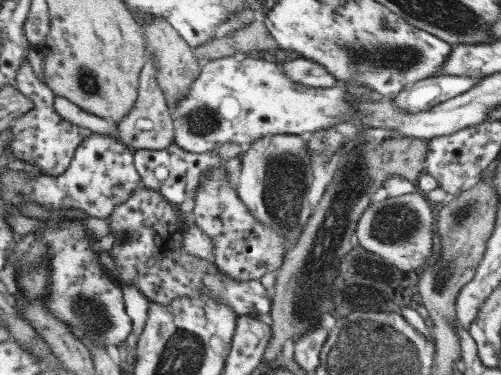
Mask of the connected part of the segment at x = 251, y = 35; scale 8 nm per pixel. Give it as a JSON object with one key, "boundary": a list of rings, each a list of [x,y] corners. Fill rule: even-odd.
{"boundary":[[[256,18],[250,26],[236,30],[232,36],[226,38],[210,38],[208,42],[200,44],[198,48],[192,50],[196,60],[220,60],[220,58],[232,58],[236,52],[260,52],[260,50],[270,50],[278,48],[278,42],[270,36],[266,26],[262,24],[260,18]]]}

